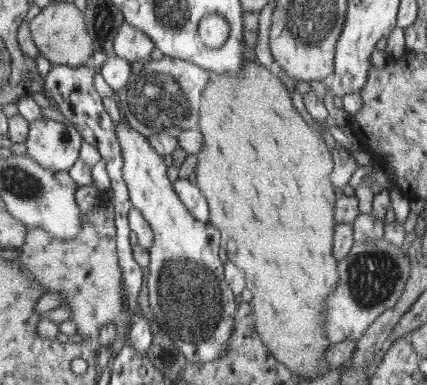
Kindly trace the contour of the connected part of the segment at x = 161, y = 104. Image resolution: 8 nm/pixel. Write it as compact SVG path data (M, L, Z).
M164 56L160 60L144 62L143 69L130 76L127 87L119 92L120 113L139 133L165 131L178 135L188 129L199 129L201 97L209 84L206 67L194 60Z

